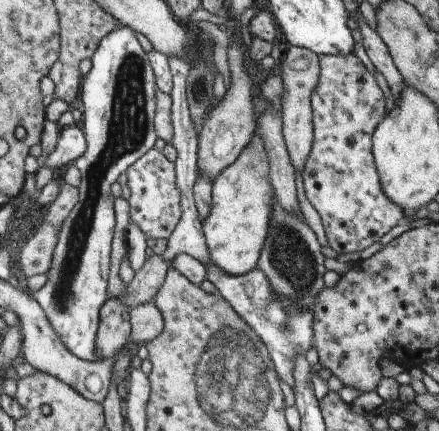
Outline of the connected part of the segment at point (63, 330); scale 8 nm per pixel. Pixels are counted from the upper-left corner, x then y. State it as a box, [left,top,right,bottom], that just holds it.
[32,27,157,362]

